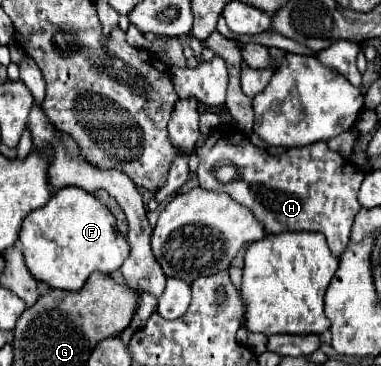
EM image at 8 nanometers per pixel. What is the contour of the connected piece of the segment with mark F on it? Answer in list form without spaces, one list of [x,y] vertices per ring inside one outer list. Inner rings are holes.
[[[76,186],[54,192],[42,208],[26,216],[20,230],[20,244],[26,266],[38,282],[70,292],[80,290],[92,272],[114,274],[130,252],[126,238],[116,232],[112,212]]]

